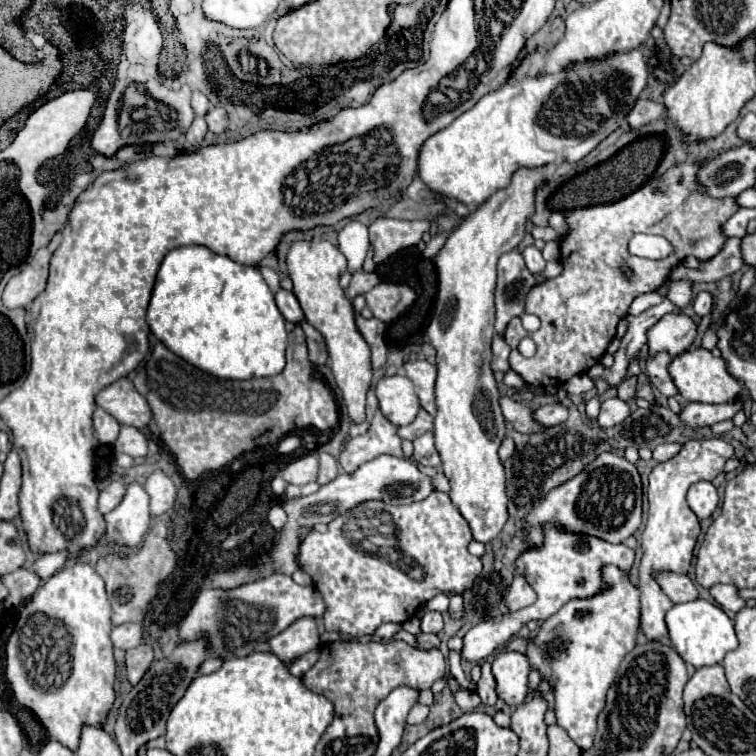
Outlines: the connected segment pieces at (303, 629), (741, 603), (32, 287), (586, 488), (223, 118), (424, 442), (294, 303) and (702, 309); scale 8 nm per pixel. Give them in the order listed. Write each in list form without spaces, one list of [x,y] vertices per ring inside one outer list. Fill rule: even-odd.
[[[302,617],[294,621],[288,629],[274,635],[268,645],[270,653],[274,653],[284,665],[290,665],[298,657],[320,645],[316,621],[312,617]]]
[[[712,585],[710,595],[722,605],[722,609],[738,613],[746,607],[746,601],[738,595],[738,589],[734,585]]]
[[[44,247],[40,249],[34,259],[18,273],[14,275],[2,295],[2,303],[8,309],[18,309],[18,307],[26,307],[28,303],[32,303],[46,287],[46,279],[48,279],[48,261],[50,261],[50,251]]]
[[[600,453],[582,473],[550,489],[524,519],[524,545],[538,549],[544,541],[544,527],[552,525],[566,533],[592,535],[610,543],[624,543],[642,523],[642,483],[636,467],[614,453]],[[596,523],[600,529],[596,529]]]
[[[212,107],[210,113],[206,115],[206,123],[208,123],[208,129],[216,135],[224,133],[228,129],[228,113],[226,109],[222,107]]]
[[[426,431],[422,437],[414,439],[414,461],[422,463],[422,465],[430,465],[430,467],[440,467],[440,455],[434,447],[434,433]]]
[[[280,289],[280,291],[276,293],[276,305],[278,305],[278,309],[280,309],[280,313],[284,315],[286,321],[290,321],[290,323],[300,323],[300,321],[304,319],[304,313],[302,313],[302,309],[300,309],[300,303],[298,303],[298,299],[294,297],[292,291]]]
[[[706,291],[698,293],[696,299],[694,299],[694,311],[696,311],[696,315],[704,317],[704,315],[710,313],[710,309],[712,309],[712,295],[706,293]]]

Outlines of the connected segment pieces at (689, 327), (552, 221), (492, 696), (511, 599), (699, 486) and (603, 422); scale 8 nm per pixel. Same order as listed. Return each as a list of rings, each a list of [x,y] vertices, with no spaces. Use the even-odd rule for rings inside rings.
[[[668,313],[648,331],[648,355],[654,357],[666,351],[670,357],[678,357],[692,347],[694,337],[696,325],[690,317],[684,313]]]
[[[552,213],[552,215],[550,215],[550,219],[548,219],[548,225],[550,225],[550,227],[554,227],[554,229],[556,229],[556,233],[558,233],[560,237],[568,231],[566,221],[564,221],[564,215],[562,215],[562,213]]]
[[[488,661],[482,665],[482,677],[480,677],[480,681],[476,683],[476,693],[480,695],[482,705],[494,707],[496,701],[498,701],[498,695],[496,695],[496,681],[494,681],[494,677],[492,677],[490,663],[488,663]]]
[[[516,575],[512,585],[510,585],[510,591],[506,595],[506,605],[510,611],[518,611],[522,607],[528,607],[536,601],[536,593],[532,587],[528,587],[526,579],[522,575]]]
[[[700,481],[700,483],[694,483],[690,489],[688,489],[688,505],[690,509],[694,511],[694,515],[704,521],[708,519],[716,507],[718,507],[718,493],[716,493],[716,487],[710,483],[710,481]]]
[[[612,397],[612,399],[606,399],[606,401],[600,405],[598,425],[604,427],[604,429],[608,429],[608,427],[614,427],[614,425],[620,425],[628,415],[630,415],[628,403],[620,401],[618,397]]]

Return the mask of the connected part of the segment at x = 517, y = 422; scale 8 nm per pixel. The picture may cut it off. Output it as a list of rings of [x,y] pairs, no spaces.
[[[502,397],[500,405],[502,405],[502,413],[506,421],[514,427],[514,431],[518,433],[544,433],[546,431],[544,425],[538,425],[538,421],[534,421],[532,409],[528,409],[522,401]]]

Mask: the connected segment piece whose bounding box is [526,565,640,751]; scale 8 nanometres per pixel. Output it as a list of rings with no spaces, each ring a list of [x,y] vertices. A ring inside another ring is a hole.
[[[608,565],[602,571],[604,583],[608,585],[606,591],[590,599],[566,603],[542,623],[538,635],[528,641],[526,649],[530,667],[552,685],[558,725],[582,751],[588,751],[594,743],[596,717],[606,705],[606,691],[614,683],[618,665],[636,645],[640,623],[640,591],[618,567]]]

